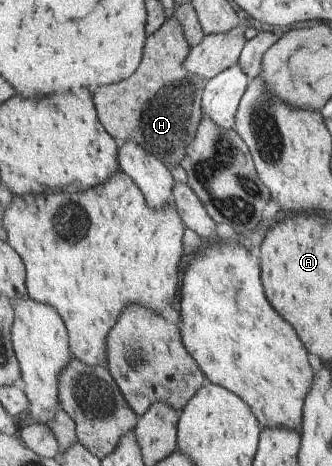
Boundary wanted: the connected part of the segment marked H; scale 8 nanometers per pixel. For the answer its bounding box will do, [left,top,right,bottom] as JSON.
[92,16,208,164]

